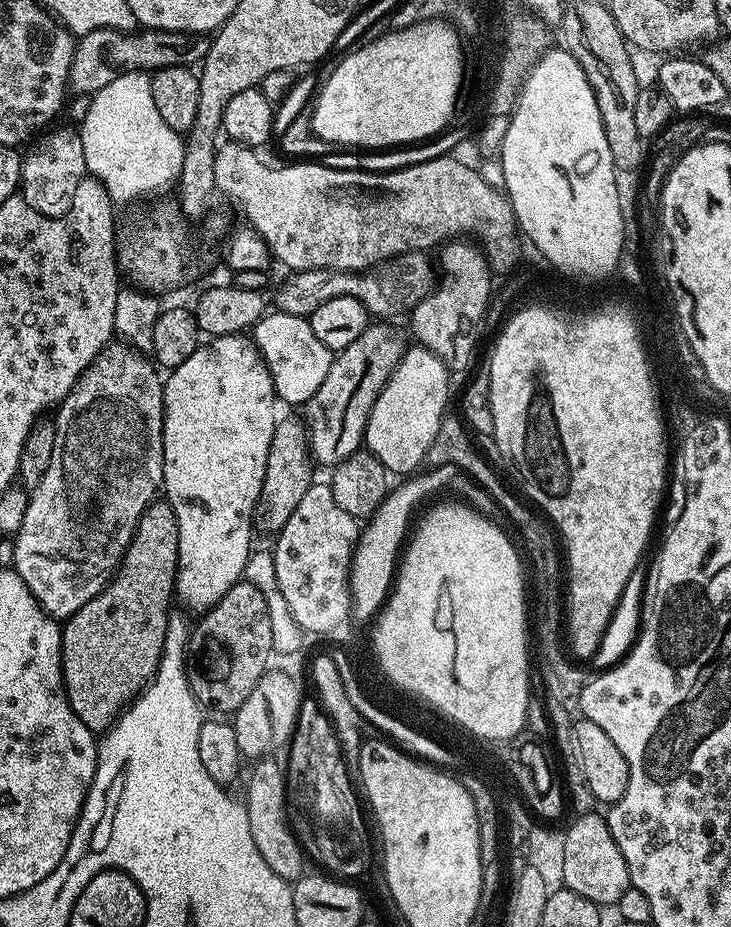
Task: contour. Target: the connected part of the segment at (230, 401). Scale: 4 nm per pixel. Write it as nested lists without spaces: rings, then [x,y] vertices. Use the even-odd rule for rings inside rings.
[[[237,334],[235,336],[217,336],[201,343],[199,348],[182,362],[182,366],[171,369],[163,381],[164,388],[164,481],[162,485],[163,495],[169,504],[172,505],[174,514],[178,518],[178,554],[180,563],[178,565],[178,575],[175,587],[184,595],[185,600],[192,608],[207,610],[213,608],[230,590],[232,584],[237,583],[244,573],[244,568],[250,559],[250,549],[252,544],[252,532],[254,533],[254,513],[256,511],[256,501],[260,499],[260,491],[264,485],[264,475],[268,465],[268,451],[272,435],[278,423],[276,416],[276,404],[278,397],[272,388],[272,379],[268,374],[268,368],[257,352],[253,341],[247,335]]]

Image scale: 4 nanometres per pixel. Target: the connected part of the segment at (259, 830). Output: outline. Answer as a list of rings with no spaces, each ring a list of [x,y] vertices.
[[[265,754],[255,761],[248,776],[248,793],[242,796],[242,803],[250,818],[250,834],[254,834],[254,846],[272,870],[283,880],[295,882],[305,871],[305,853],[300,847],[296,833],[290,827],[286,811],[286,772],[271,754]]]

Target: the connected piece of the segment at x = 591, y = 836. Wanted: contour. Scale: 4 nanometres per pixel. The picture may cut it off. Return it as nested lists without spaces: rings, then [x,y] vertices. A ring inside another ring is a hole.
[[[595,810],[577,815],[573,820],[573,824],[564,832],[564,887],[574,890],[574,894],[582,894],[582,898],[597,906],[619,905],[622,894],[626,894],[630,887],[630,881],[626,858],[622,858],[622,850],[618,850],[618,842],[614,842],[607,819]]]

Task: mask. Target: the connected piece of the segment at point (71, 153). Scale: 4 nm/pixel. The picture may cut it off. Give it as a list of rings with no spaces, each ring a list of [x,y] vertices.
[[[60,128],[41,135],[42,140],[34,153],[21,163],[20,194],[32,208],[44,216],[60,217],[70,210],[74,190],[87,175],[85,154],[79,131],[74,128]]]

